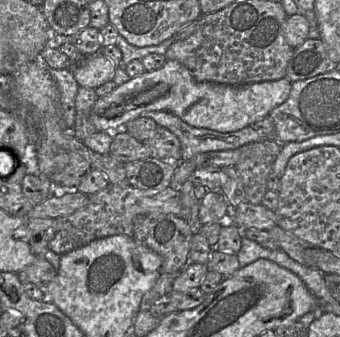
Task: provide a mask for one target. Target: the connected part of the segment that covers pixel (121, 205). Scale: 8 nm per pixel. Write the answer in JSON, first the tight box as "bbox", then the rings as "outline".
{"bbox":[49,183,183,255],"outline":[[[109,183],[104,189],[89,195],[85,206],[68,216],[55,219],[49,249],[63,255],[100,238],[113,235],[133,237],[134,219],[142,214],[173,214],[183,217],[181,192],[171,187],[163,190],[143,190],[132,185],[122,187]]]}

